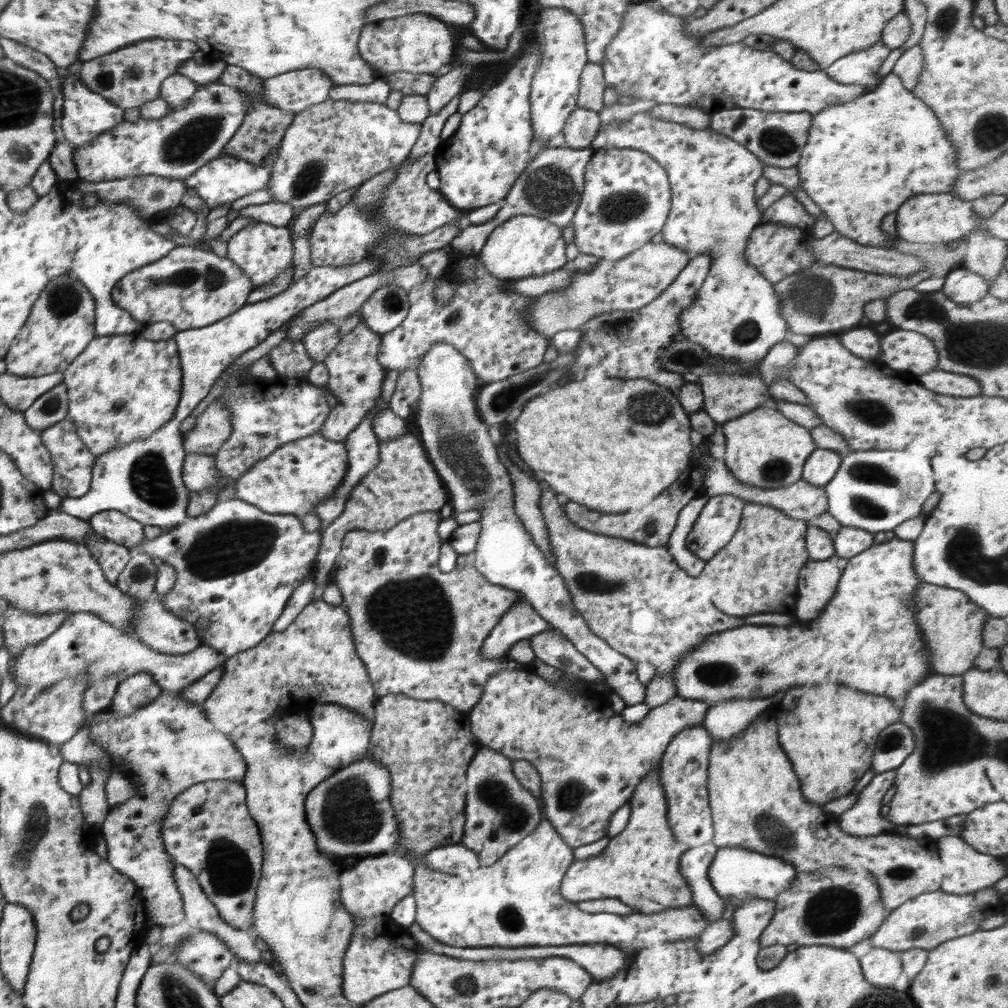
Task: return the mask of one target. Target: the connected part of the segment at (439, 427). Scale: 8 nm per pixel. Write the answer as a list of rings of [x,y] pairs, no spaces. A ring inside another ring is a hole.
[[[437,342],[432,346],[416,368],[421,395],[415,413],[421,443],[445,483],[453,517],[459,512],[482,511],[480,525],[483,534],[476,550],[476,572],[490,584],[505,586],[525,596],[544,621],[560,631],[604,674],[608,691],[618,694],[628,707],[643,703],[646,686],[637,677],[636,662],[616,652],[603,638],[598,638],[588,629],[573,605],[564,579],[548,564],[516,516],[513,484],[507,468],[500,462],[495,431],[484,424],[477,413],[475,402],[481,385],[469,364],[467,358],[447,342]]]

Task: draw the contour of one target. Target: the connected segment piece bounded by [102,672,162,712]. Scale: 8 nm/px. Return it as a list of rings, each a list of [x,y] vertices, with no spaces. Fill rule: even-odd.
[[[147,672],[128,675],[128,678],[118,686],[112,704],[102,711],[132,712],[135,708],[146,706],[156,700],[161,691],[161,686]]]

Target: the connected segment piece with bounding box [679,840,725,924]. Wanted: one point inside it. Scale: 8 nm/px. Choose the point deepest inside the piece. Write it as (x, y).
(694, 865)

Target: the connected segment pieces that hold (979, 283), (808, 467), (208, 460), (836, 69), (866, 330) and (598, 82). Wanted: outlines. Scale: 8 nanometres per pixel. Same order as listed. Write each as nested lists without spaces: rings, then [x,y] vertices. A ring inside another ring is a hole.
[[[964,266],[951,271],[945,277],[942,293],[956,304],[972,304],[988,294],[990,284],[985,278]]]
[[[817,448],[806,460],[801,478],[817,487],[832,480],[840,468],[843,456],[834,450]]]
[[[187,454],[183,462],[181,477],[183,485],[192,494],[217,486],[221,472],[215,468],[214,455]]]
[[[878,41],[876,45],[835,60],[824,72],[831,80],[840,84],[873,87],[878,71],[890,52],[890,49]]]
[[[871,326],[852,328],[838,337],[852,354],[869,361],[879,359],[881,336]]]
[[[588,62],[583,67],[581,78],[577,106],[600,113],[604,107],[603,94],[606,91],[602,67],[599,64]]]

